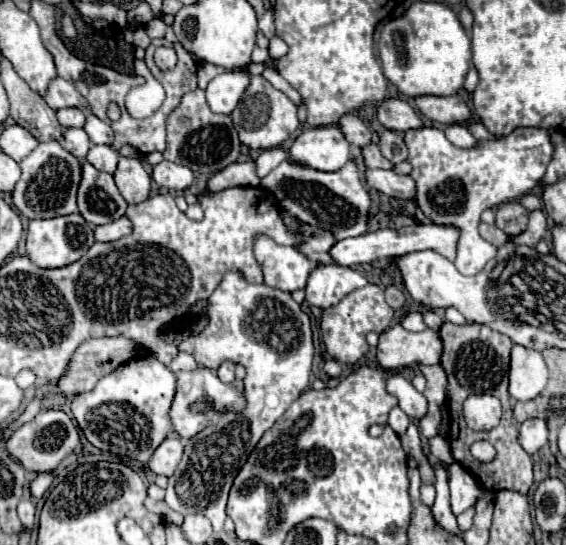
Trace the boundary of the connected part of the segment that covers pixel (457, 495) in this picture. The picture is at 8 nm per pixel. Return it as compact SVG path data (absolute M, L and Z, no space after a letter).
M452 463L450 469L450 501L452 501L452 513L458 515L478 503L478 499L484 495L482 485L476 481L472 473L468 473L460 463Z

